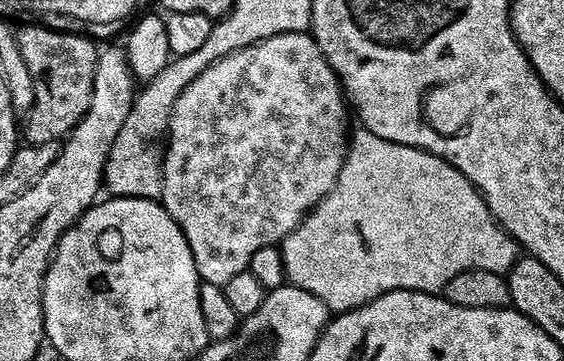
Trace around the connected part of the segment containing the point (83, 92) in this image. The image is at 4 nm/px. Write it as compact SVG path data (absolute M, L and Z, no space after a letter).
M33 24L17 32L17 41L35 86L33 109L23 120L24 139L31 144L42 144L68 137L83 114L87 114L87 106L91 106L98 45L73 32L56 32L53 28L36 28Z

